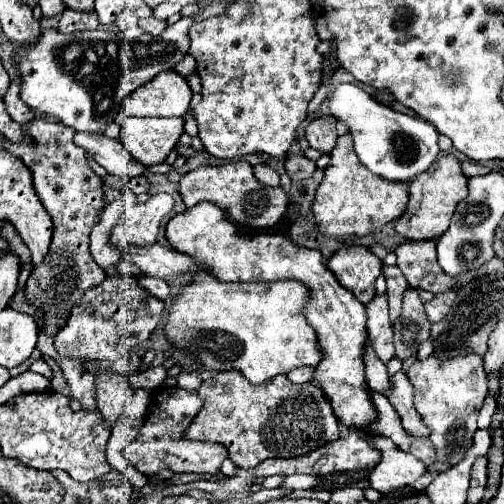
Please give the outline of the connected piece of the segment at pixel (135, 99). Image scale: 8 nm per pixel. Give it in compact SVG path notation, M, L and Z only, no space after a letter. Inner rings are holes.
M170 70L134 90L122 102L122 112L126 116L184 116L190 100L192 90L188 80L176 70Z

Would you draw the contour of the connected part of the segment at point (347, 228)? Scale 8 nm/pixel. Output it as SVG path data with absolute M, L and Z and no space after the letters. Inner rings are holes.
M350 134L338 138L336 148L330 152L330 164L326 166L324 180L320 182L312 212L316 218L318 232L328 238L346 240L352 236L372 236L382 232L390 222L396 222L408 204L408 186L394 186L394 182L382 182L374 178L352 150Z

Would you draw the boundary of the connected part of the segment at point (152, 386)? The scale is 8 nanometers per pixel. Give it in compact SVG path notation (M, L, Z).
M152 366L144 372L138 372L136 376L130 378L132 388L146 388L146 390L156 390L162 386L166 380L166 368L164 366Z

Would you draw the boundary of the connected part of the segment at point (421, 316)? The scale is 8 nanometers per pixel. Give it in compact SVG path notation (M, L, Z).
M408 288L404 294L404 308L398 322L394 322L394 348L396 358L406 360L416 356L418 346L428 340L430 322L426 320L424 306L414 288Z

